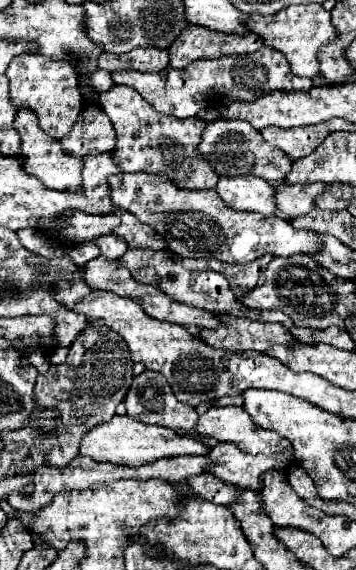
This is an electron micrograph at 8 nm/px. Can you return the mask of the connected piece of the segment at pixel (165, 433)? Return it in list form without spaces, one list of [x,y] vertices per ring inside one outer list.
[[[113,416],[109,422],[97,424],[97,428],[91,428],[79,446],[79,456],[89,456],[99,462],[111,462],[111,464],[121,464],[121,466],[143,466],[149,462],[155,462],[159,458],[171,458],[171,456],[181,456],[181,454],[191,454],[191,456],[203,456],[209,452],[209,448],[195,438],[189,436],[179,436],[171,432],[171,428],[163,426],[149,426],[143,424],[131,416]]]

